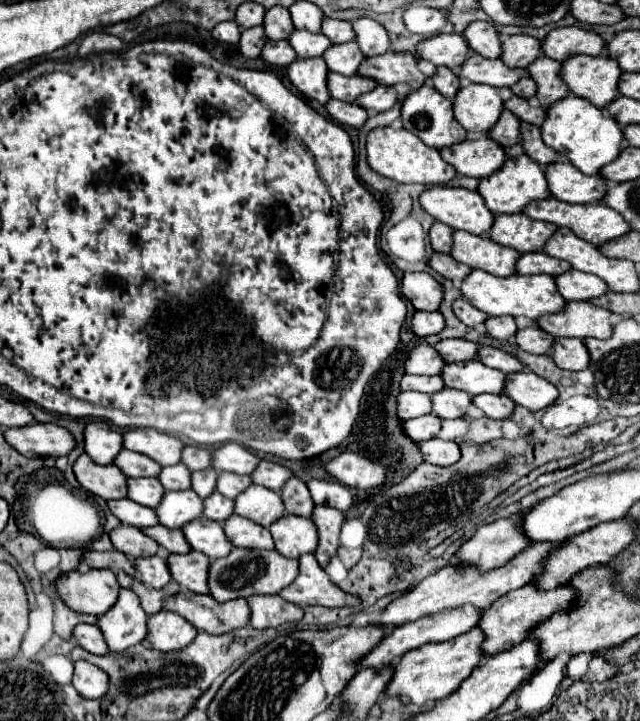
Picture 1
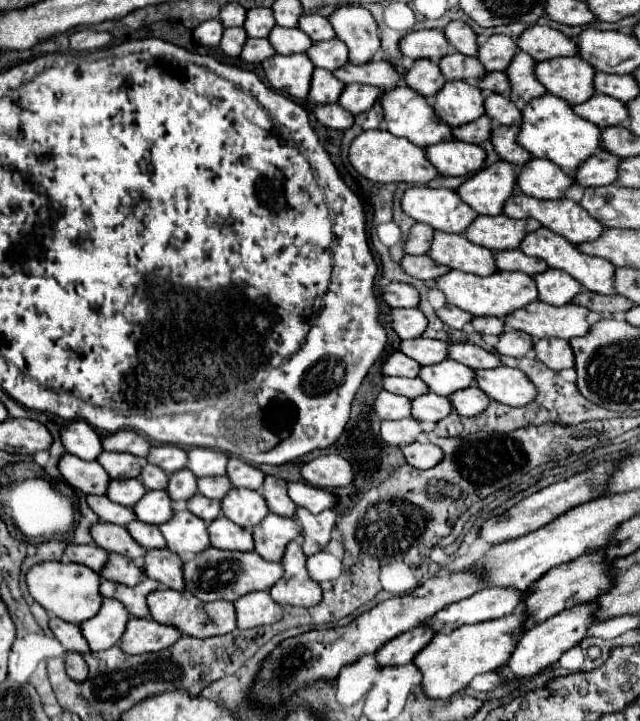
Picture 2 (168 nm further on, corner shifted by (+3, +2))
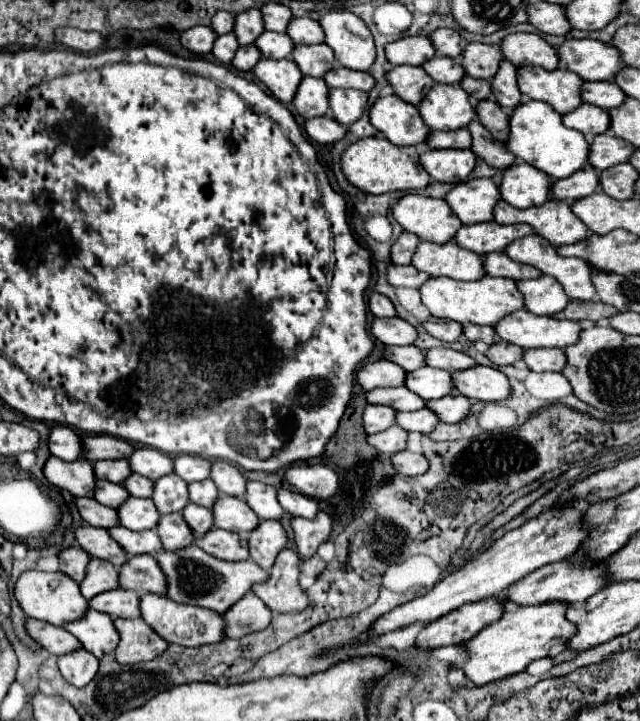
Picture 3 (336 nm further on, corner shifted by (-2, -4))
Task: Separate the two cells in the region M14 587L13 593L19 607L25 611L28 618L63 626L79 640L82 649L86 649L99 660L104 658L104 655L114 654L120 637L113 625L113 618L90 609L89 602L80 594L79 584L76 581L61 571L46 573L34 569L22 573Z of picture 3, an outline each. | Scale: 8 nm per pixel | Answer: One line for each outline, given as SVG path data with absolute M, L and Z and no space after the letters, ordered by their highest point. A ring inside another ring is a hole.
M35 569L27 570L17 579L14 587L13 593L25 615L51 625L62 626L83 617L85 610L89 608L89 602L80 594L79 584L61 571L46 573Z
M87 608L83 617L62 626L79 640L82 649L86 649L99 660L104 655L114 654L120 640L113 618L95 609Z

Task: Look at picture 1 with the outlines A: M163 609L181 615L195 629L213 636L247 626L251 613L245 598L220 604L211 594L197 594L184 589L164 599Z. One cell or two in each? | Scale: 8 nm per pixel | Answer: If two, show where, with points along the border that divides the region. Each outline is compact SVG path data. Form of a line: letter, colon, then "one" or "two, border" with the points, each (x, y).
A: one

